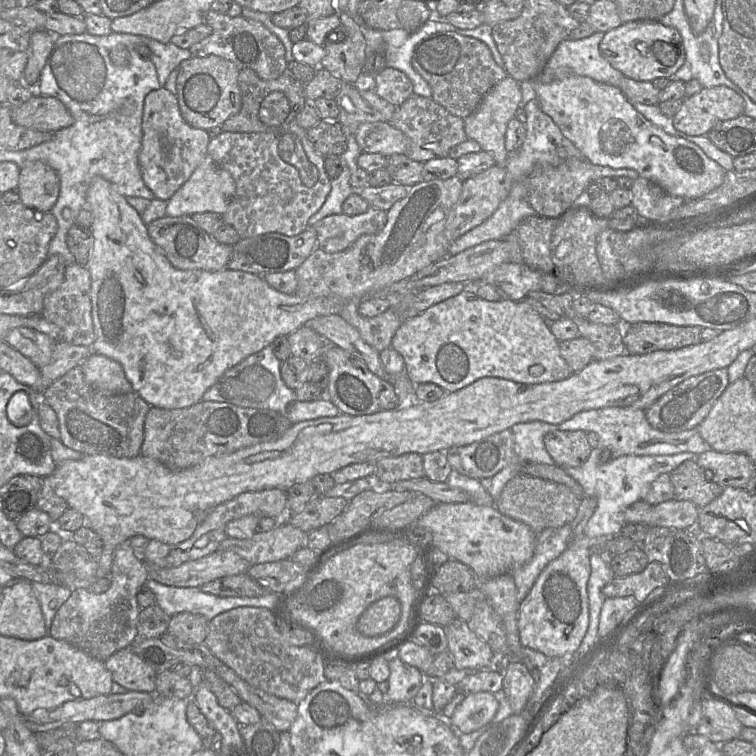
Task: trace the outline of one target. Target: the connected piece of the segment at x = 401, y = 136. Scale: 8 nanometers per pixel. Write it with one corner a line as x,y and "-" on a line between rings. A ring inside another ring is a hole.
367,122
361,124
356,133
356,141
366,153
379,153
385,157
404,154
408,149
406,135
389,122

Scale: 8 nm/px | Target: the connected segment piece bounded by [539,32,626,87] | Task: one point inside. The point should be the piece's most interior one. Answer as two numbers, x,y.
582,57

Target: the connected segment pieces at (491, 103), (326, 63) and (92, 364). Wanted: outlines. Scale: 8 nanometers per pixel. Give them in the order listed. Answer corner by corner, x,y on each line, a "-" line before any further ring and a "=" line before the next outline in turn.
507,75
488,91
475,111
464,119
464,129
468,139
479,143
483,151
493,156
495,164
505,168
508,158
508,151
505,148
507,125
515,117
521,99
519,82
=
339,12
341,25
347,30
347,37
341,42
329,42
328,36
324,44
325,56
321,60
319,67
329,71
334,76
337,76
344,83
353,84
358,79
359,75
364,72
366,62
366,41
362,34
361,28
356,21
346,12
=
93,354
80,365
85,381
93,388
107,394
132,392
122,366
106,356

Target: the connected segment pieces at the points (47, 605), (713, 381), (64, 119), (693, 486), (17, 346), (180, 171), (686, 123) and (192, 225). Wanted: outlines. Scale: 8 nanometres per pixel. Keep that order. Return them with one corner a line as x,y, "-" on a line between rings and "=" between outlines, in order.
31,582
31,584
44,616
46,633
48,634
57,610
67,601
72,590
58,583
=
727,368
708,371
687,378
645,409
646,419
654,429
662,432
680,432
696,428
707,417
729,384
=
33,96
22,105
11,108
12,121
32,130
56,132
73,123
63,103
49,96
=
689,459
680,464
669,475
675,491
675,499
687,500
702,508
717,498
723,487
714,481
708,481
704,470
696,459
=
18,327
10,330
4,341
41,369
50,362
54,347
60,340
30,328
=
159,88
145,96
142,115
142,140
138,163
142,179
145,185
153,192
155,198
167,202
175,194
208,155
209,142
207,131
194,128
182,119
176,96
167,89
=
725,85
702,88
681,101
672,124
676,130
691,136
707,135
718,122
743,114
744,108
742,97
=
164,216
147,225
152,242
165,254
173,267
179,270
221,271
227,268
232,245
218,242
200,229
190,216

